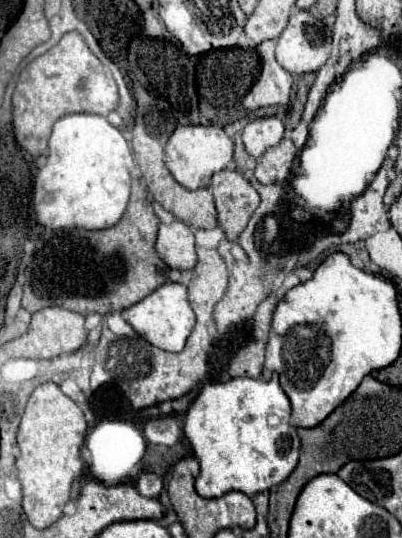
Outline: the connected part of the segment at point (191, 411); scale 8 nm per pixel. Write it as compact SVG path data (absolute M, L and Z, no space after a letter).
M277 373L269 379L233 377L229 381L205 383L185 413L185 437L189 439L195 457L201 463L201 473L195 479L195 489L201 497L221 497L229 491L241 491L249 497L261 491L269 491L285 481L299 459L299 437L297 429L289 423L291 403L279 387Z

